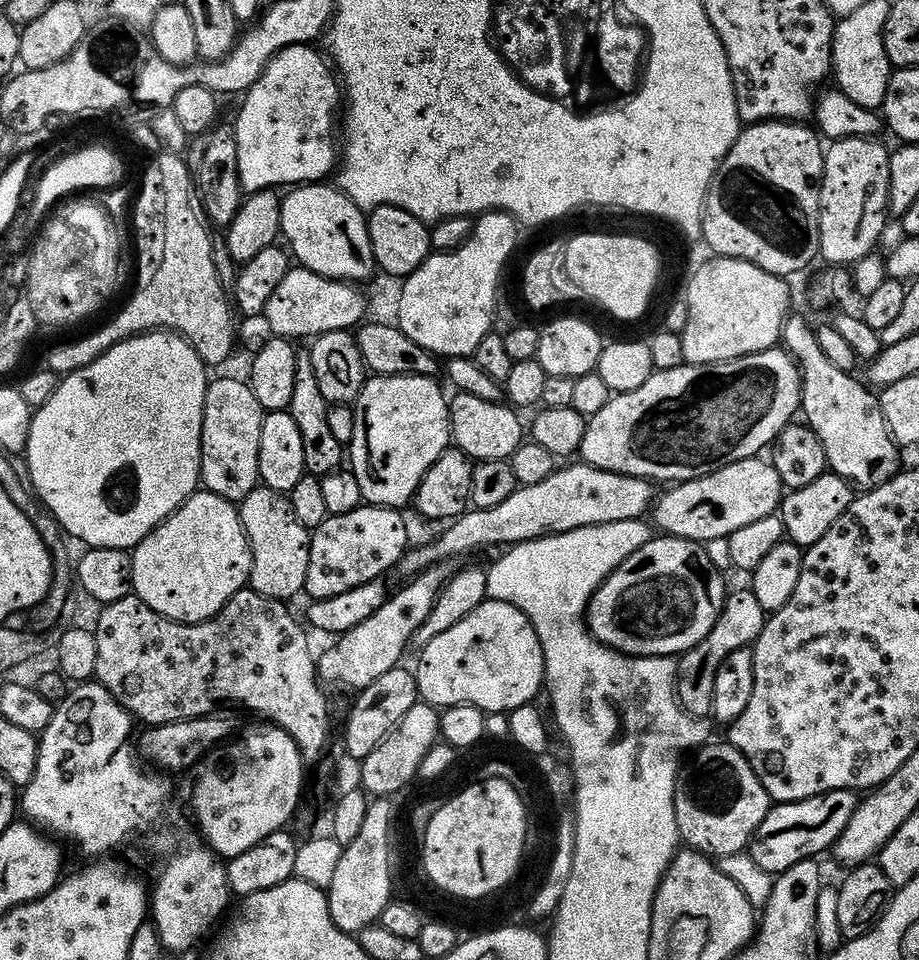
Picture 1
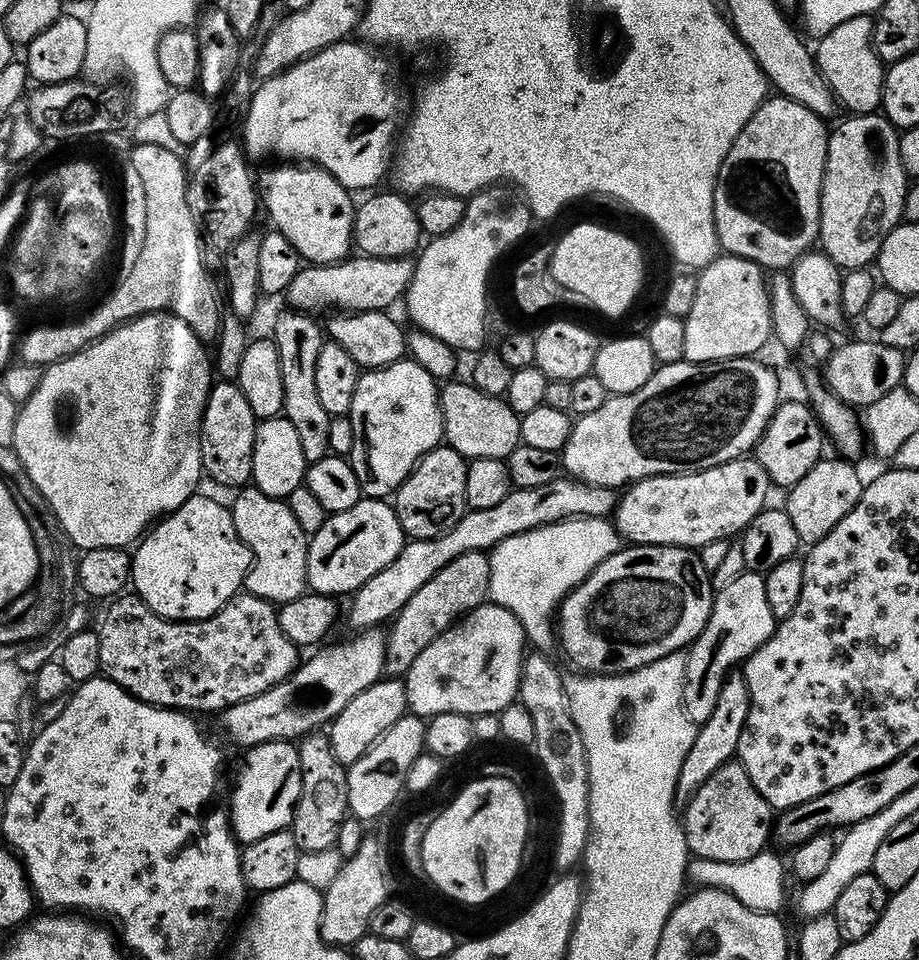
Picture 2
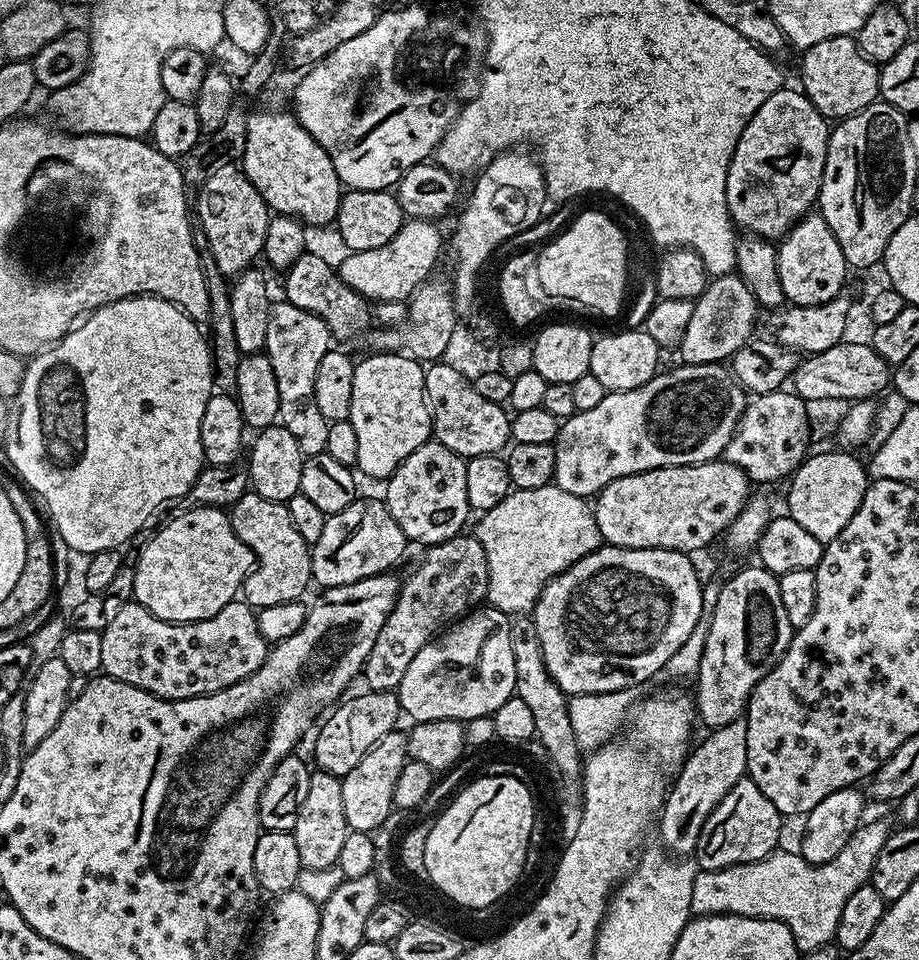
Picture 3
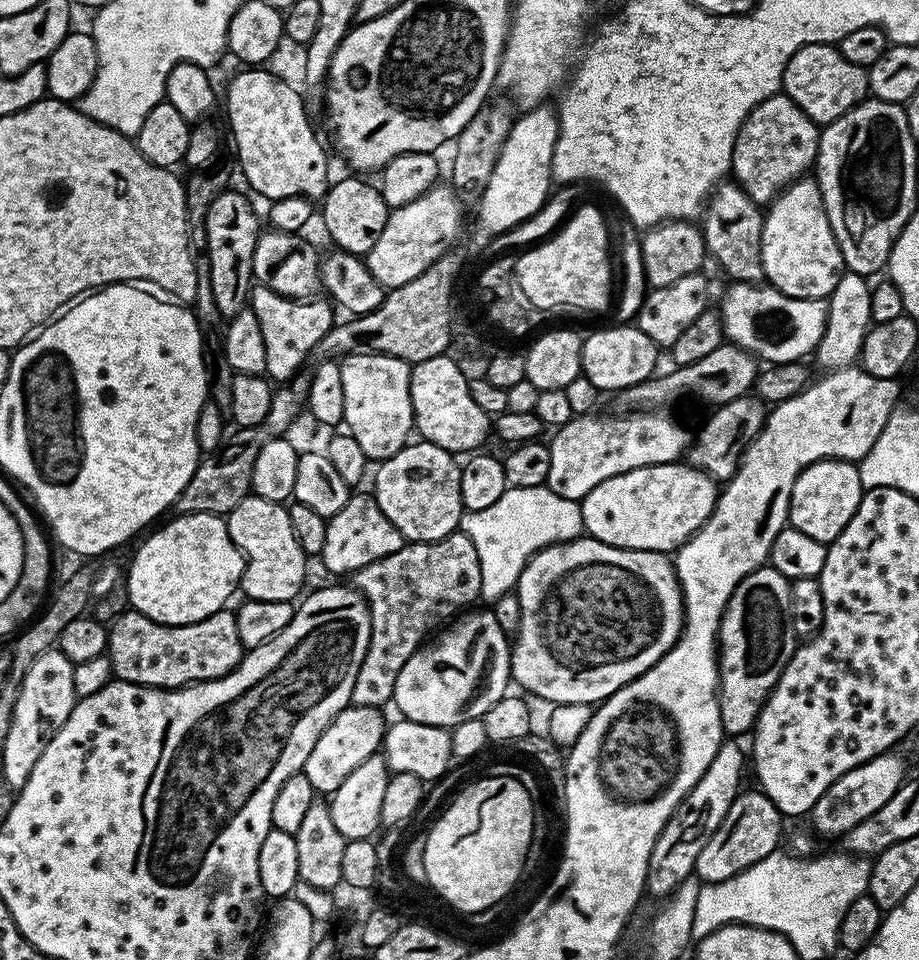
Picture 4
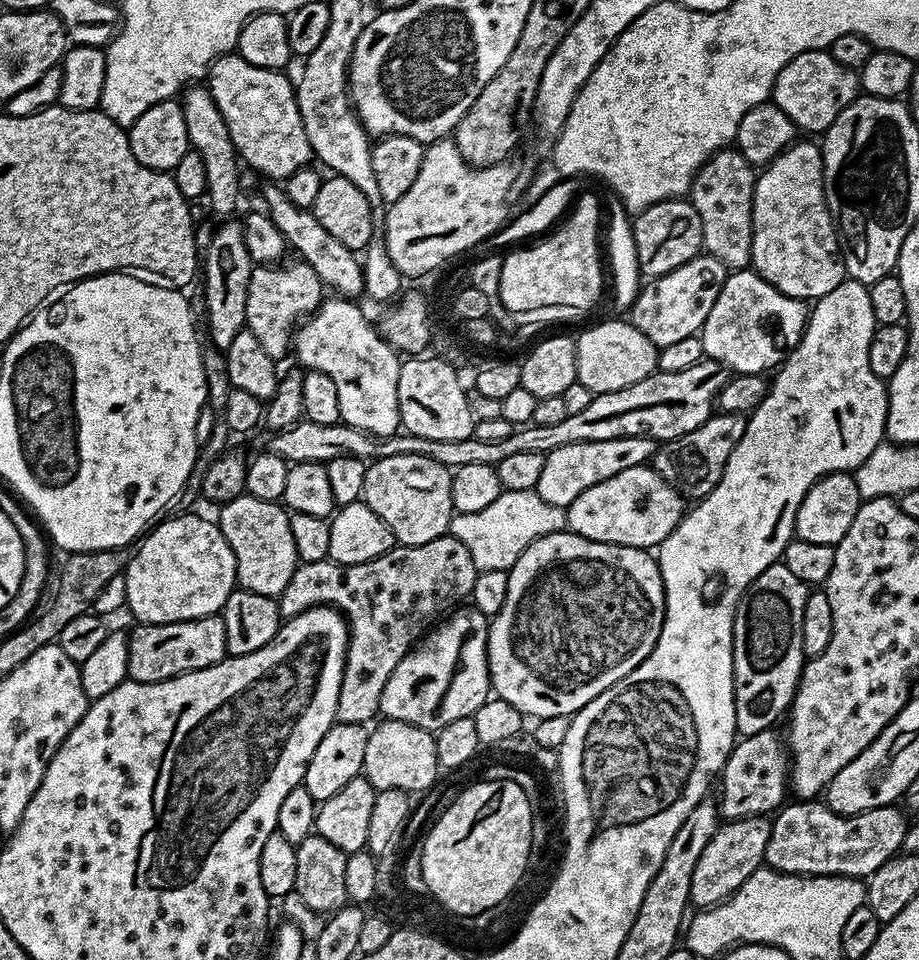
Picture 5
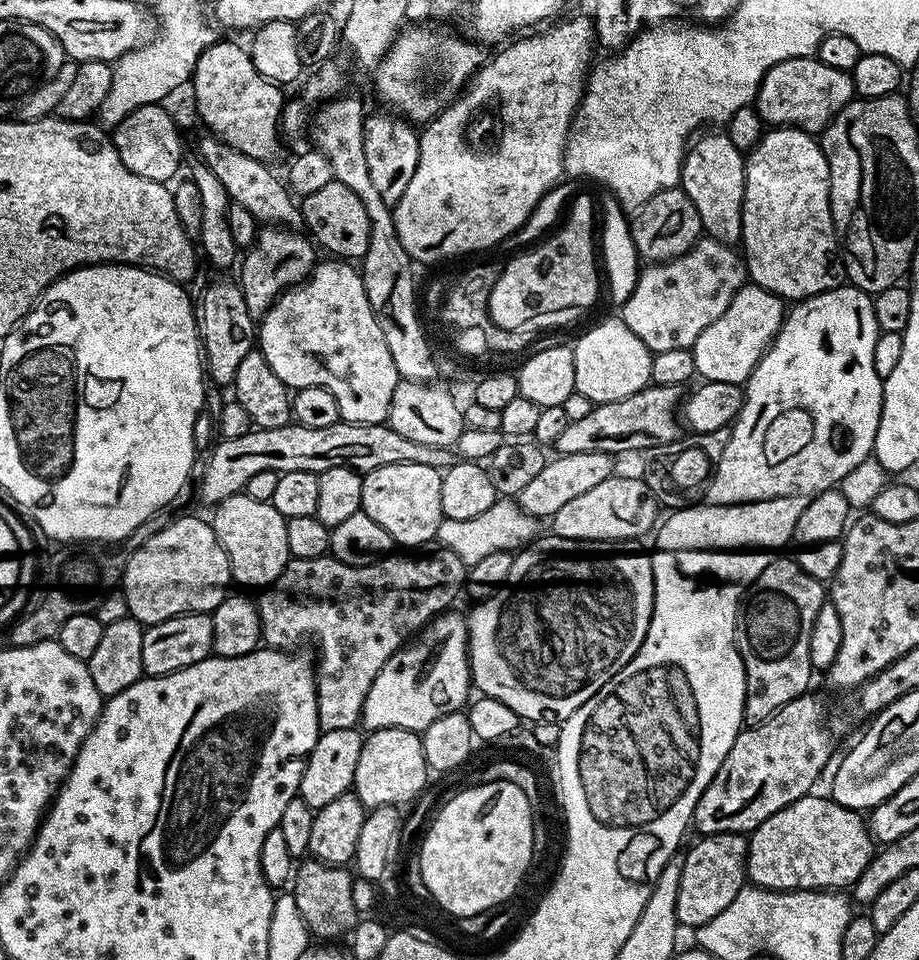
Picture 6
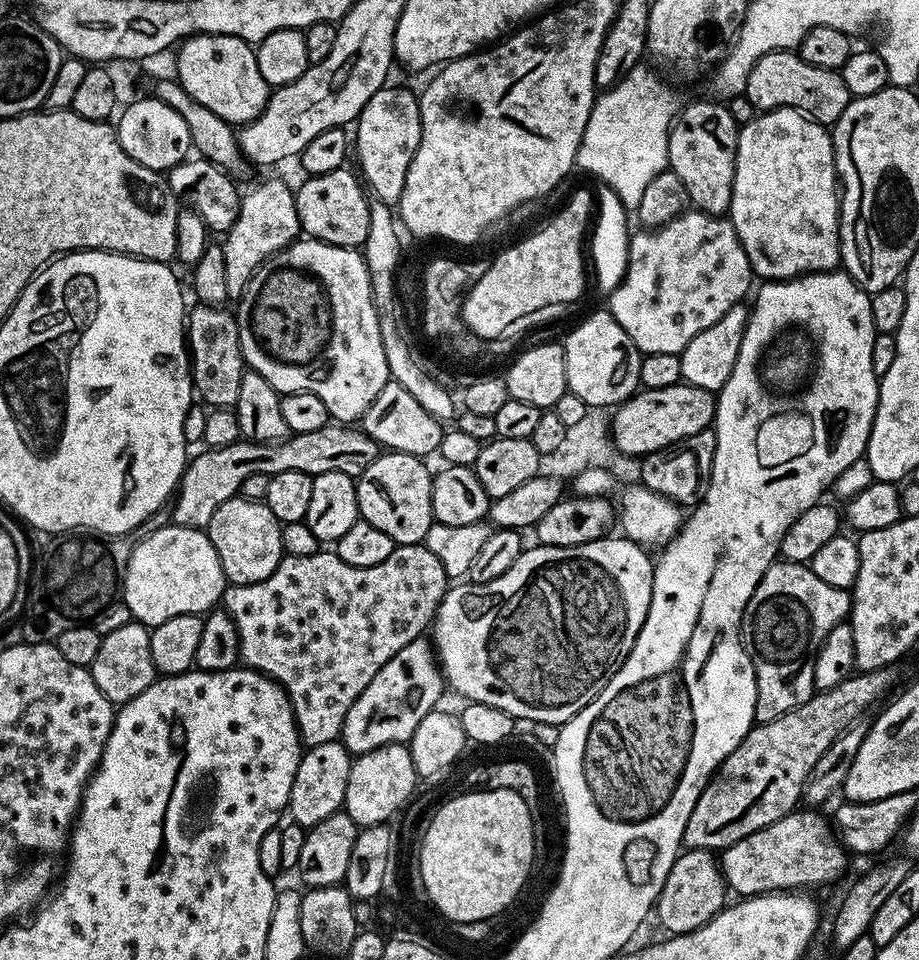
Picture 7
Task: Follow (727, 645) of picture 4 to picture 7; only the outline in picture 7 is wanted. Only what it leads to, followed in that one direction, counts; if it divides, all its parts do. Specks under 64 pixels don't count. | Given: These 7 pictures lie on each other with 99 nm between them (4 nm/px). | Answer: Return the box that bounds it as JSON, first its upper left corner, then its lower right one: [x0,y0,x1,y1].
[740,559,851,724]

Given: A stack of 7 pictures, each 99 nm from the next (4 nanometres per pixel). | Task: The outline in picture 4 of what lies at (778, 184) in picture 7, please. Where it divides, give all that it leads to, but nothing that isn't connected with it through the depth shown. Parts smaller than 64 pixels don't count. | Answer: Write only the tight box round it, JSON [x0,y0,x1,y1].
[762,178,846,300]

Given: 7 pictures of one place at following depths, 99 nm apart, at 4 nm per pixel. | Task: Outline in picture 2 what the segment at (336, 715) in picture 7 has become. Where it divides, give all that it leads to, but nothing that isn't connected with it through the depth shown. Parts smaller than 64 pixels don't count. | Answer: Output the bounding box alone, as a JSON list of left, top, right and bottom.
[384,552,490,678]

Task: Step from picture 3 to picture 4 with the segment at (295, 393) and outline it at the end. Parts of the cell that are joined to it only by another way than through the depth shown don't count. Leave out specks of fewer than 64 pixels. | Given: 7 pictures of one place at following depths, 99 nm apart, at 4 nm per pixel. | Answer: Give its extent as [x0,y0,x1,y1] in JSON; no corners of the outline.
[250,287,334,382]

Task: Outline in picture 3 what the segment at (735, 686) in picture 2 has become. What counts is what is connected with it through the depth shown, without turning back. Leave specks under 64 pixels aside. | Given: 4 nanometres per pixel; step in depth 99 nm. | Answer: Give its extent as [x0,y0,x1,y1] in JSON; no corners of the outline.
[658,718,748,858]

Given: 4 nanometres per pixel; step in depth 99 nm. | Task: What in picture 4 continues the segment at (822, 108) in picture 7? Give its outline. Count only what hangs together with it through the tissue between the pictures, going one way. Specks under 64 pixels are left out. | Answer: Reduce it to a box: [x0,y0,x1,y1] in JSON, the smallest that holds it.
[782,44,869,126]

